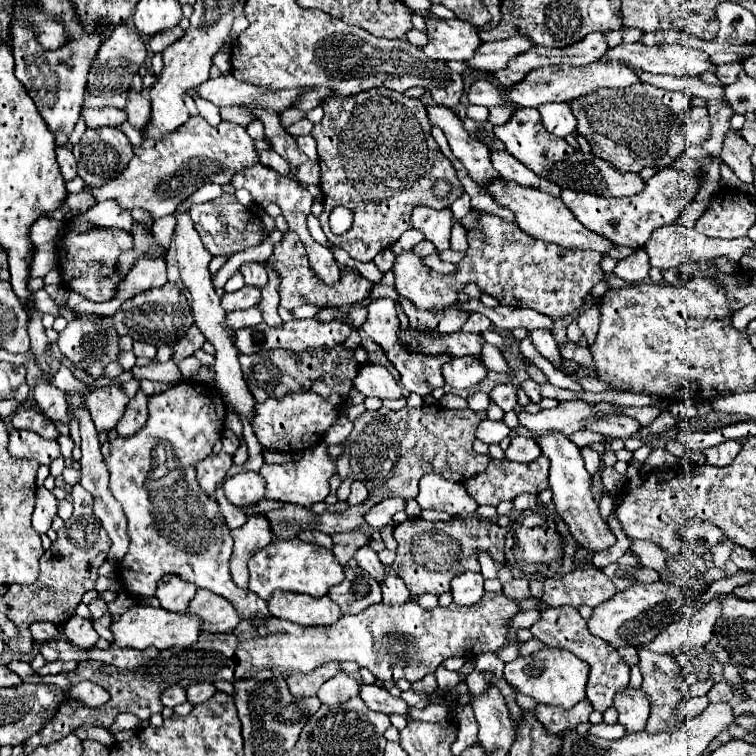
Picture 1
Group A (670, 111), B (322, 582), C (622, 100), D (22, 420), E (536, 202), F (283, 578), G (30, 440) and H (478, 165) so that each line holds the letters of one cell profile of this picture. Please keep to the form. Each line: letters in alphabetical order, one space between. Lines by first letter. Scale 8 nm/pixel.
A C
B F
D
E
G
H

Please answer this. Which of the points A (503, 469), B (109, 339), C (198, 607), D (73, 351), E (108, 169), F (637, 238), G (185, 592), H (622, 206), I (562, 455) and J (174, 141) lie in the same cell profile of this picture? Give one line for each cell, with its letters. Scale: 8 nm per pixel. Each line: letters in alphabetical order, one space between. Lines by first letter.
A
B D
C
E
F H
G
I
J

